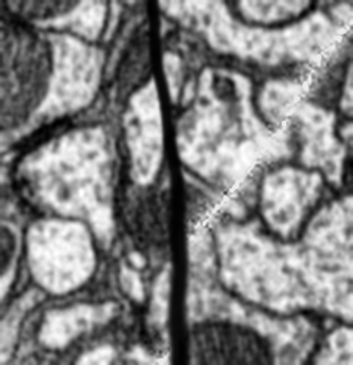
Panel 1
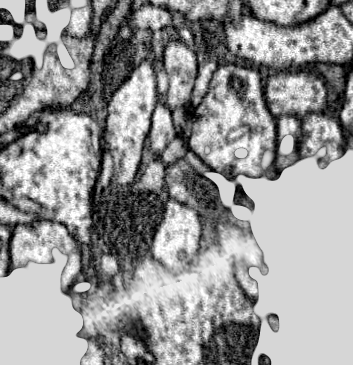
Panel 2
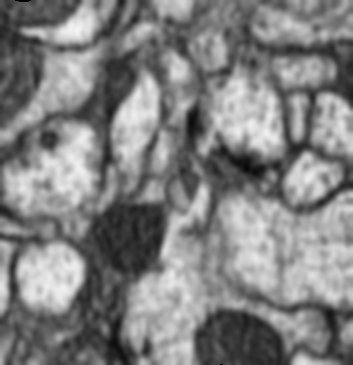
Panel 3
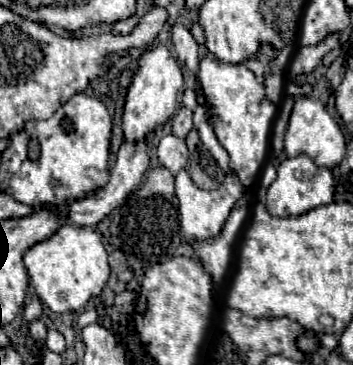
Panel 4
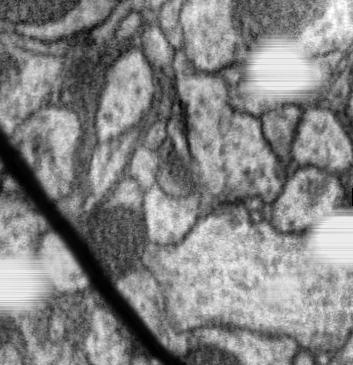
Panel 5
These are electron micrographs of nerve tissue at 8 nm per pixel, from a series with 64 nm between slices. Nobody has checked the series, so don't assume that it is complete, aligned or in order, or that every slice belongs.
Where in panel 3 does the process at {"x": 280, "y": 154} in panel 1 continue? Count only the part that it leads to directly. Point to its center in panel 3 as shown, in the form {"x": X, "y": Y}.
{"x": 298, "y": 104}

